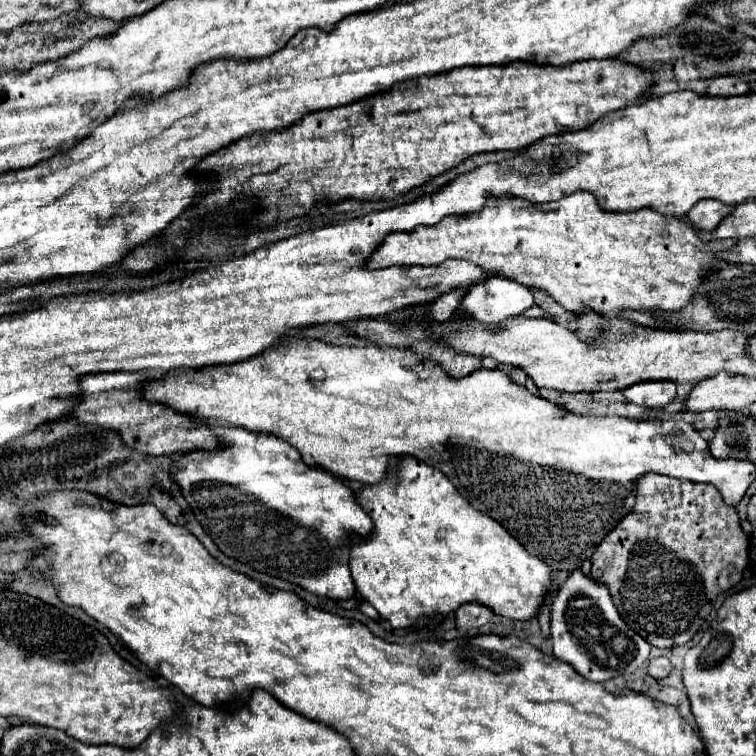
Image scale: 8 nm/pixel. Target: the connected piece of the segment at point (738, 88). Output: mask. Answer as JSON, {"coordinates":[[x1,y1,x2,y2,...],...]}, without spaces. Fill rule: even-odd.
{"coordinates":[[716,77,710,81,708,87,708,95,740,95,740,93,748,93,750,85,744,83,738,77]]}

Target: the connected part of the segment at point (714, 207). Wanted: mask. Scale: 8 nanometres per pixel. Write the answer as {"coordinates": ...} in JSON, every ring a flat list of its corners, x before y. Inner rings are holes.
{"coordinates":[[704,199,704,201,700,201,700,203,688,213,688,219,694,223,696,229,708,229,708,231,712,231,714,227,718,227,718,223,720,223,726,215,728,215,728,213,720,212,720,201]]}

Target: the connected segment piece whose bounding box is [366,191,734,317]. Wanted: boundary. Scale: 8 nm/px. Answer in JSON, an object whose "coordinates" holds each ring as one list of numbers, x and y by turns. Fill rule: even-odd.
{"coordinates":[[580,191,560,201,534,205,522,197,492,197,486,199,484,209,470,215,448,215,436,225,418,225,410,233,396,231,384,237,382,245,370,255,370,267,412,267,412,265,440,265,446,259,464,259,492,275,518,281,528,289,546,291,566,311,582,313,584,307,616,317,622,309,634,311,680,311,696,293,702,275,712,267,712,253,732,247,732,239,702,241,696,229,682,219,662,217,650,209,634,213,604,211,596,197]]}

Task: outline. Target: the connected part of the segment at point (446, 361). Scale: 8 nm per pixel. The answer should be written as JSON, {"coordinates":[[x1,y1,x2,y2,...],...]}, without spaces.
{"coordinates":[[438,347,438,351,434,355,430,355,430,359,438,365,444,367,444,371,456,379,468,375,470,371,480,367,480,359,478,357,470,357,470,355,456,355,456,351,448,351,446,347]]}

